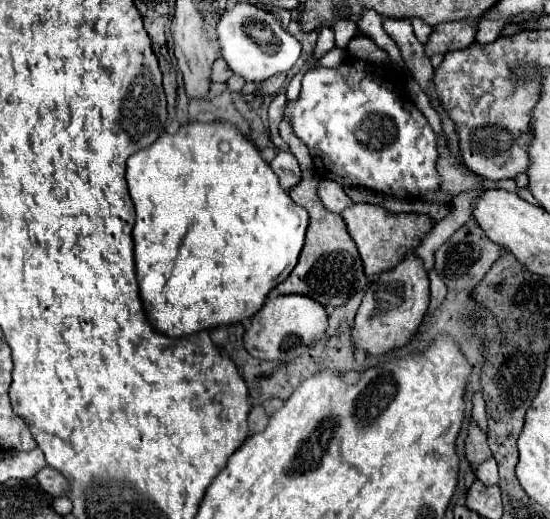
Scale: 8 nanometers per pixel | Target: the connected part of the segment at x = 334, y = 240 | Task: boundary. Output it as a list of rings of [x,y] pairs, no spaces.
[[[283,121],[279,125],[279,133],[301,165],[301,181],[289,191],[289,197],[297,205],[301,205],[309,211],[309,227],[307,227],[303,251],[299,255],[299,263],[295,265],[291,275],[283,283],[277,285],[277,291],[281,295],[289,295],[289,293],[307,295],[331,311],[333,307],[347,303],[349,297],[353,297],[357,291],[361,291],[367,285],[367,279],[363,273],[363,263],[361,263],[361,257],[357,253],[355,241],[351,241],[351,237],[349,237],[349,231],[347,231],[343,217],[327,211],[325,205],[321,203],[319,195],[317,195],[319,175],[315,173],[315,167],[313,167],[313,161],[311,161],[307,147],[295,137],[295,133],[287,121]]]

